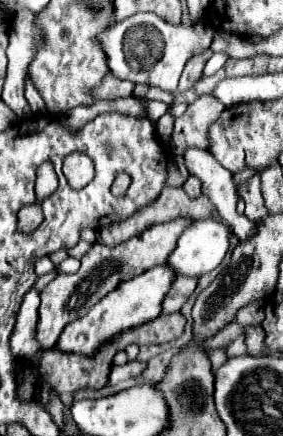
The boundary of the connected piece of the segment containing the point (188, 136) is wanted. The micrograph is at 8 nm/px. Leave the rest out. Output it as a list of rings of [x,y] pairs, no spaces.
[[[201,95],[199,99],[195,99],[187,107],[187,111],[173,123],[171,149],[181,155],[189,147],[205,149],[205,129],[209,129],[209,125],[217,121],[221,111],[225,111],[225,105],[211,95]]]

